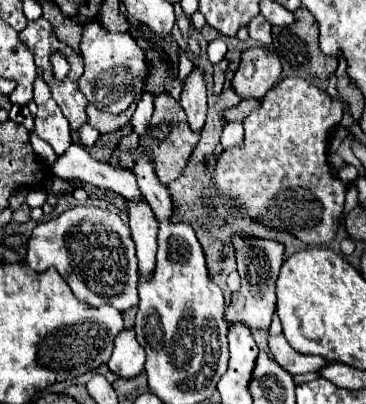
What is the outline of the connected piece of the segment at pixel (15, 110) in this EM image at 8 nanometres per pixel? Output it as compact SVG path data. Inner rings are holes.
M18 104L12 106L12 110L10 110L10 120L26 126L28 130L32 130L32 126L34 126L34 118L32 118L30 110L24 108L24 106L18 106Z

